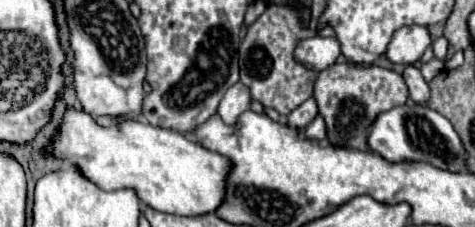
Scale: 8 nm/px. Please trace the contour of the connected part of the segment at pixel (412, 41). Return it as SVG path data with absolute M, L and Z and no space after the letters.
M402 27L394 33L394 39L390 41L390 47L386 49L386 57L392 63L412 65L420 61L424 51L432 45L432 35L428 27Z

